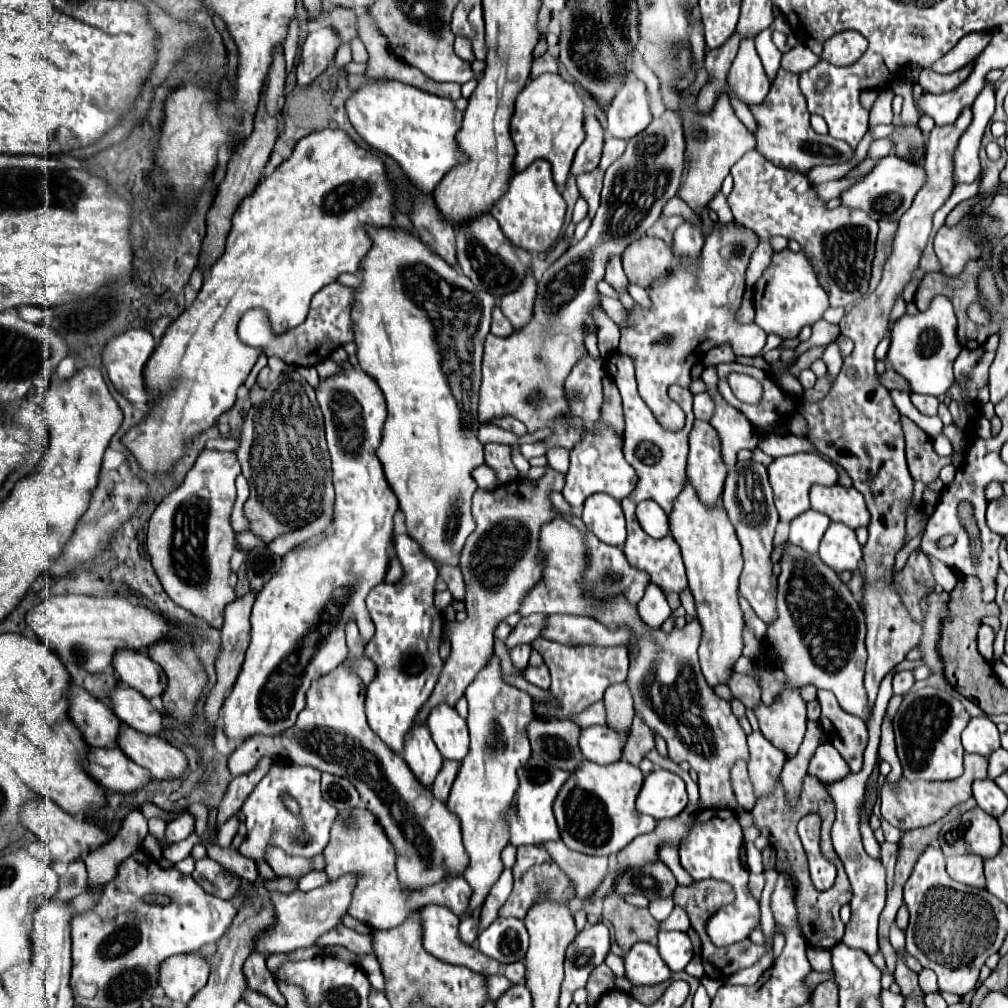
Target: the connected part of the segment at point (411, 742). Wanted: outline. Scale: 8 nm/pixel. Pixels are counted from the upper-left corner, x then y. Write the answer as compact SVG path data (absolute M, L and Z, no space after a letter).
M414 725L406 743L404 743L404 761L416 775L422 785L432 785L440 767L442 755L432 741L432 735L426 725Z

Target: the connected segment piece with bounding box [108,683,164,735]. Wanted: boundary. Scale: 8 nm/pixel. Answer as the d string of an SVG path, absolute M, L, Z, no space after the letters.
M118 683L112 691L110 691L110 703L112 703L112 711L116 713L116 717L130 725L132 729L140 731L140 733L148 733L148 735L160 735L162 733L162 715L160 711L156 711L150 701L146 701L146 697L132 689L132 687L124 687L122 683Z

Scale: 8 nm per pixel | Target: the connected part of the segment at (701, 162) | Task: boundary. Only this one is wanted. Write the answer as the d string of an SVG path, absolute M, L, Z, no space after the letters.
M722 93L716 101L714 109L708 115L694 113L696 99L692 99L684 113L684 137L686 137L686 155L692 159L688 165L688 175L684 185L678 191L678 197L682 197L696 213L700 213L702 207L708 205L708 201L714 197L714 193L720 189L724 177L728 175L728 169L750 149L754 149L754 137L750 131L742 125L742 121L734 115L734 109L728 101L728 95Z

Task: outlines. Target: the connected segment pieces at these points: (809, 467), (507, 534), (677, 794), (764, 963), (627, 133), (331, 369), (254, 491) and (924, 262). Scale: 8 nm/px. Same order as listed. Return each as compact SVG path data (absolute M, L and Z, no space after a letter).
M794 453L794 455L778 457L770 463L768 475L770 475L770 485L774 489L774 503L776 503L782 523L790 523L794 517L798 517L800 513L810 509L808 491L814 483L834 485L838 481L838 473L836 473L834 465L818 453Z
M548 467L544 477L536 481L534 489L530 489L530 485L524 481L512 481L508 485L496 487L494 491L478 489L474 493L474 499L500 499L500 509L496 509L492 501L480 501L478 509L472 509L476 531L466 539L466 545L460 551L460 569L466 583L464 601L468 617L462 623L446 622L445 629L449 640L452 641L452 653L444 663L434 693L420 711L420 719L426 719L430 709L436 707L438 703L456 705L456 701L464 695L466 687L492 659L494 629L504 617L518 611L522 597L542 577L542 565L536 559L538 533L546 521L554 519L548 493L552 489L560 491L562 487L564 487L564 475Z
M656 769L644 777L636 799L636 809L654 819L670 819L682 813L688 803L684 781L666 769Z
M768 951L768 955L762 957L760 963L756 963L752 968L737 971L728 977L728 982L733 985L752 985L758 981L760 975L769 969L772 964L773 951Z
M630 79L614 97L606 117L608 117L606 133L616 139L628 141L634 135L642 133L652 121L646 85L638 79Z
M324 359L324 361L320 361L320 363L316 365L316 371L318 371L318 375L320 375L320 377L328 377L330 373L332 373L332 375L334 375L334 373L338 373L338 371L340 371L340 367L338 367L334 361Z
M296 371L272 379L270 385L264 389L262 403L248 411L236 455L242 465L242 475L250 485L250 497L244 505L244 513L250 521L250 531L262 537L266 543L274 541L284 533L304 527L308 521L314 521L322 511L322 497L334 501L330 455L324 437L324 419L314 389Z
M932 239L930 243L926 245L924 253L922 253L922 259L920 259L920 269L922 273L938 273L940 271L940 263L938 263L938 257L934 255L934 249L932 249Z

